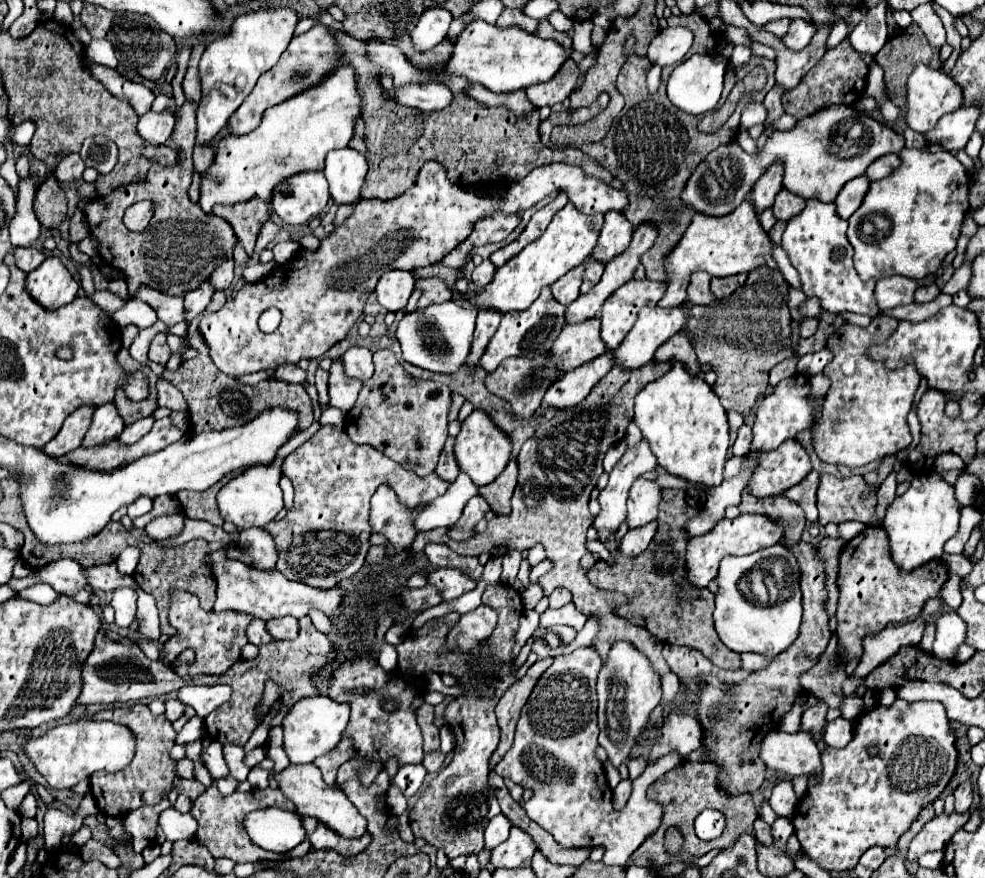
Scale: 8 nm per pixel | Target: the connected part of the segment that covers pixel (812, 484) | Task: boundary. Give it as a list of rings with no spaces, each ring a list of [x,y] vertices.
[[[813,470],[797,486],[789,488],[787,492],[783,492],[783,496],[787,496],[789,500],[797,502],[803,508],[807,522],[815,522],[817,520],[817,488],[819,488],[819,474]]]

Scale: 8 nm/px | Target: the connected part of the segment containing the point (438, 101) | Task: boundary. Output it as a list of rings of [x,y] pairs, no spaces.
[[[385,76],[381,84],[391,90],[393,98],[403,104],[403,106],[413,106],[423,112],[433,112],[433,110],[443,110],[445,106],[451,104],[453,92],[441,84],[441,82],[427,82],[427,84],[409,84],[407,88],[393,90],[391,88],[391,76]]]

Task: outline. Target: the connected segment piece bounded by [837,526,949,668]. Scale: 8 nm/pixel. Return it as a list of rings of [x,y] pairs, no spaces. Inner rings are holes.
[[[865,526],[865,530],[861,534],[857,534],[853,540],[849,540],[841,554],[839,554],[839,576],[837,576],[837,588],[839,588],[839,604],[837,604],[837,660],[839,660],[839,668],[845,668],[847,662],[851,658],[861,658],[863,654],[863,640],[869,634],[881,632],[883,628],[887,628],[889,624],[905,624],[907,620],[913,620],[915,616],[919,616],[921,606],[925,604],[925,600],[939,596],[941,586],[947,582],[949,578],[949,570],[947,564],[943,560],[931,560],[915,570],[903,570],[899,568],[889,552],[889,536],[885,532],[883,526]]]

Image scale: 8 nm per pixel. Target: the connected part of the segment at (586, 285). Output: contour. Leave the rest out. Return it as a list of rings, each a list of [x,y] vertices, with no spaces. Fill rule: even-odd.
[[[591,262],[591,264],[587,264],[587,270],[585,270],[585,274],[583,274],[583,284],[581,284],[581,294],[585,294],[585,292],[589,292],[599,280],[601,280],[601,274],[603,274],[603,264],[599,264],[599,262]]]

